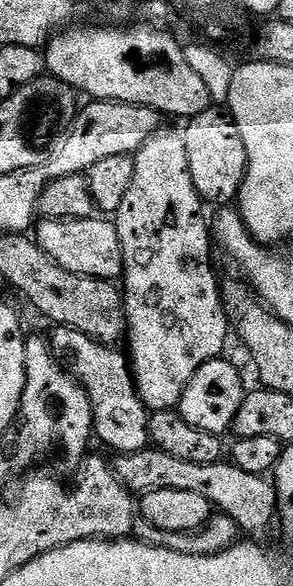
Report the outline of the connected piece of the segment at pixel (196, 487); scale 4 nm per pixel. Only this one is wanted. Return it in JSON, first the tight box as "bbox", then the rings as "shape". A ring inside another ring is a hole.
{"bbox":[113,448,277,536],"shape":[[[144,448],[132,454],[120,454],[114,459],[113,469],[121,484],[133,496],[142,496],[161,488],[177,488],[181,492],[197,492],[197,496],[205,496],[218,513],[227,514],[240,531],[247,536],[259,536],[274,523],[277,518],[277,495],[274,481],[264,475],[253,472],[241,472],[230,461],[217,464],[189,464],[186,460],[177,460],[177,456],[169,456],[169,452],[161,452],[154,448]]]}

